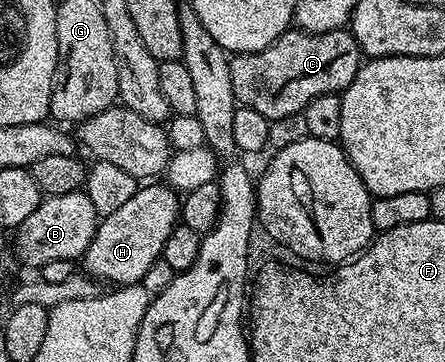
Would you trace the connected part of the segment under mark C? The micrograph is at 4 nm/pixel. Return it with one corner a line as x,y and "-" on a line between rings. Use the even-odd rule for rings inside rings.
288,29
265,49
232,54
229,77
233,77
233,93
242,106
257,109
266,119
274,120
303,112
313,97
339,95
357,77
364,59
350,30
313,35
302,29

